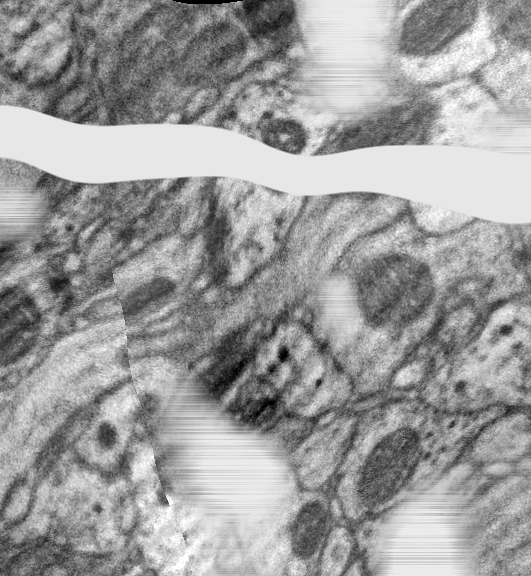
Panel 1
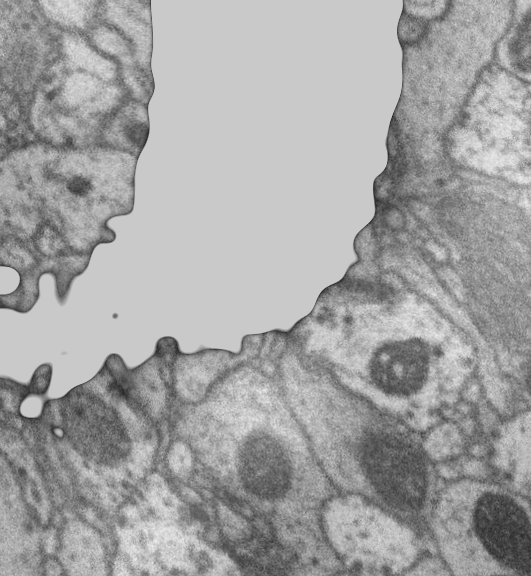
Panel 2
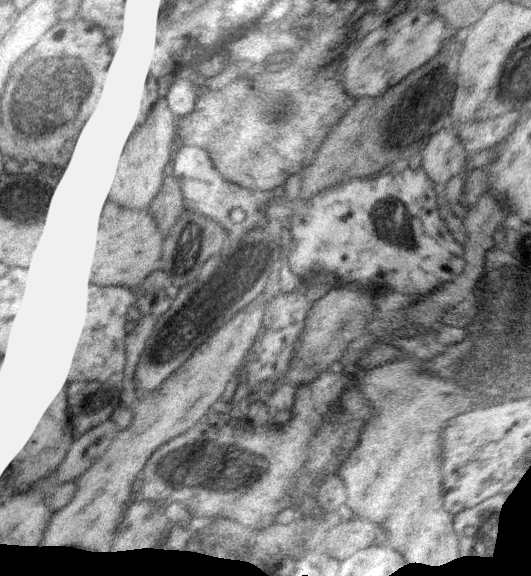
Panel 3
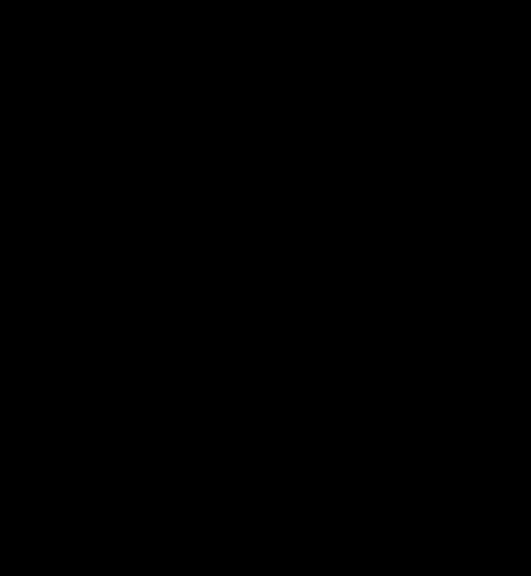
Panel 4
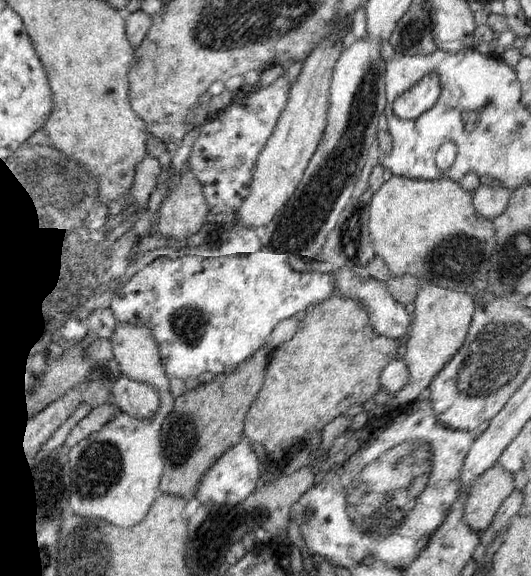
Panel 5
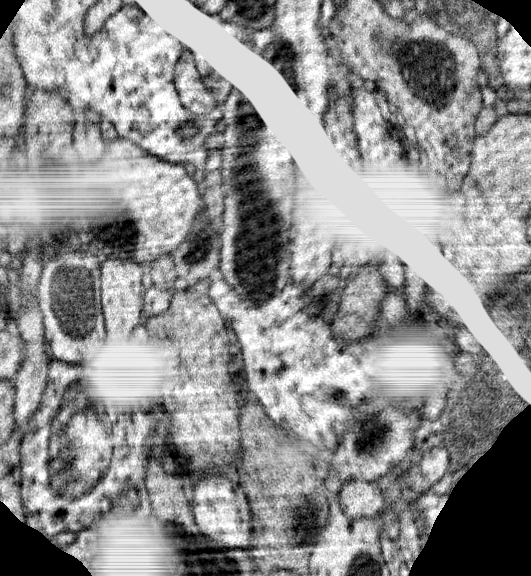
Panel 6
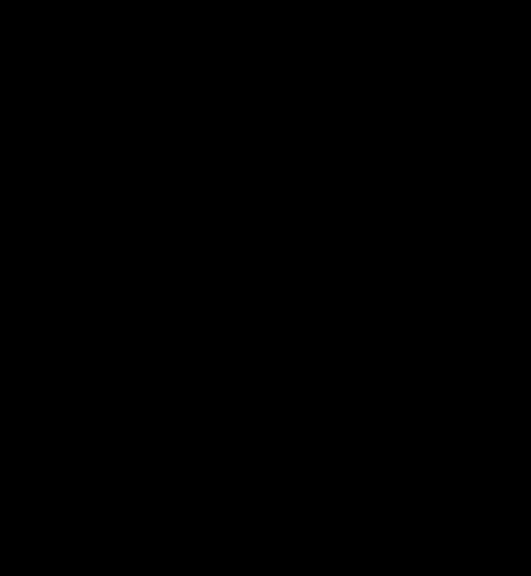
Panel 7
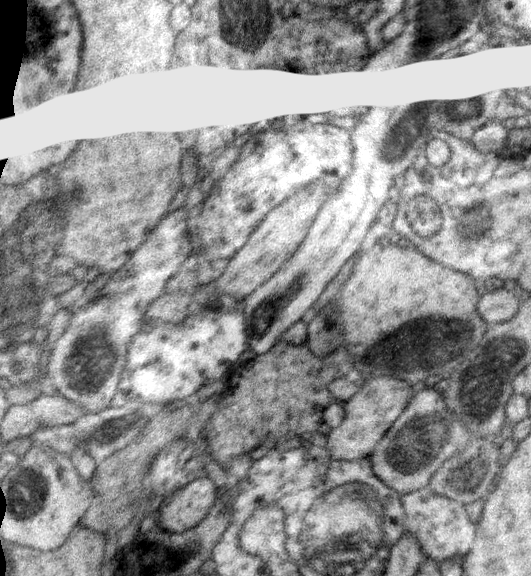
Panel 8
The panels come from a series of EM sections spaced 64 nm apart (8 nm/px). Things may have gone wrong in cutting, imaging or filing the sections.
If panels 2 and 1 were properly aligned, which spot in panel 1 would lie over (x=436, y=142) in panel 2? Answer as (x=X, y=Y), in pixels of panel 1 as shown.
(x=43, y=84)

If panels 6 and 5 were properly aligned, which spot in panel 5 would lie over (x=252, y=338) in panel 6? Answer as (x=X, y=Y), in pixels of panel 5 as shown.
(x=276, y=308)

